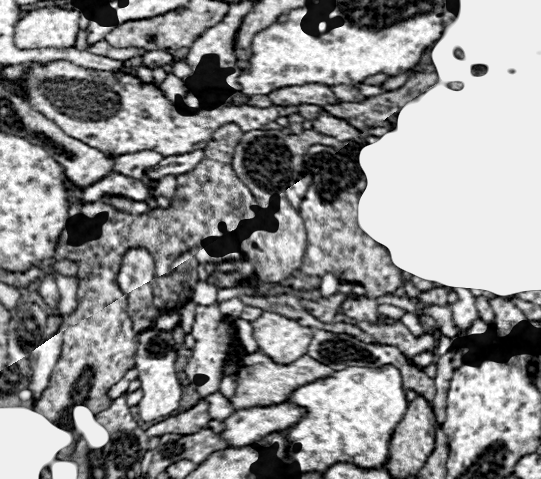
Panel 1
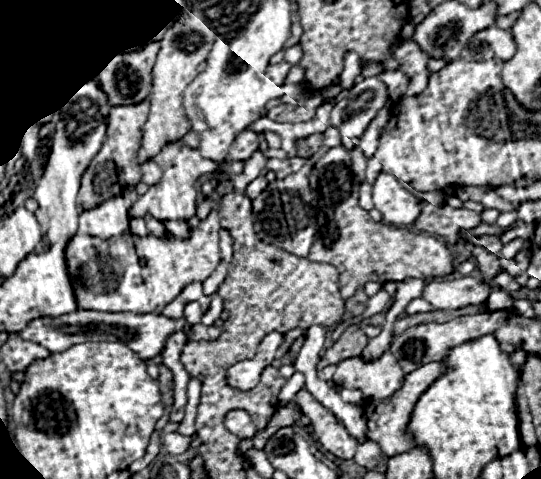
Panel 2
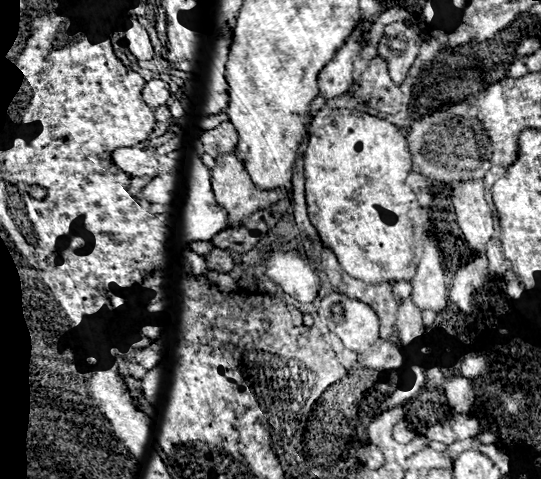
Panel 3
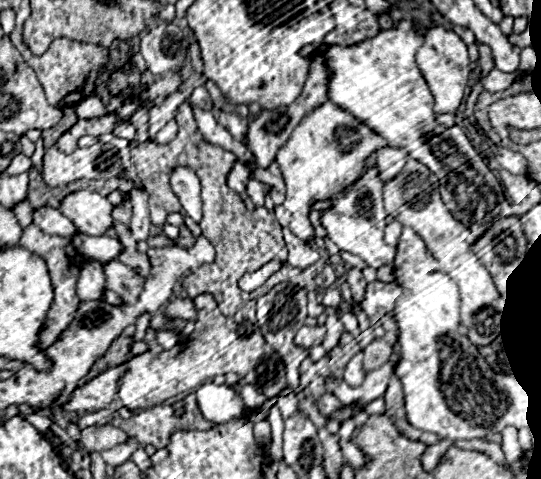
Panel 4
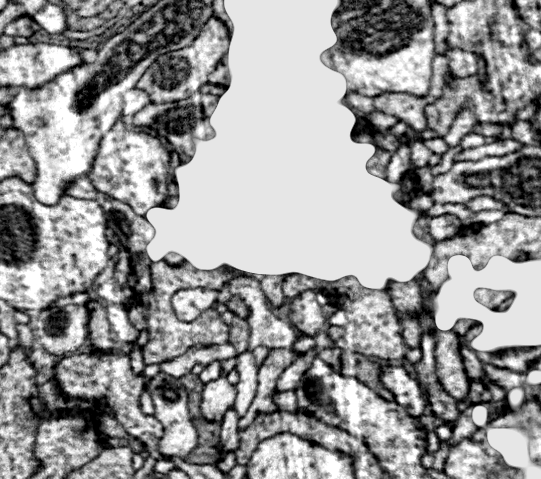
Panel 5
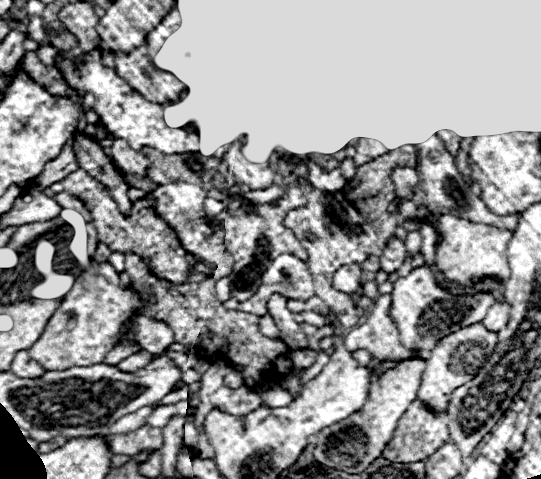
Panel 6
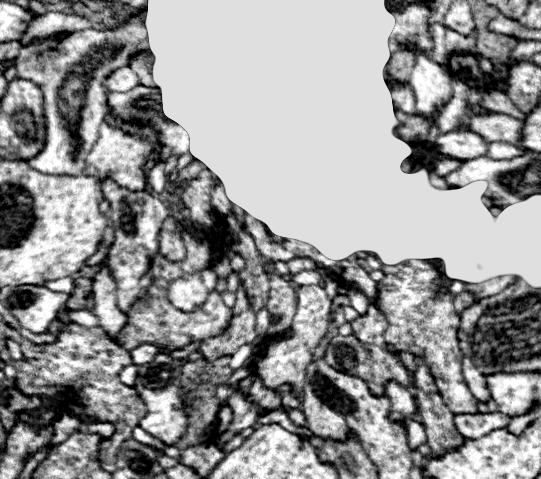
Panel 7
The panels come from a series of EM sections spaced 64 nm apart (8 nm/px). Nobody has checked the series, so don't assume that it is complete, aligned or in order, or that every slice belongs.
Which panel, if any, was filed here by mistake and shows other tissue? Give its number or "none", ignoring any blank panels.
3

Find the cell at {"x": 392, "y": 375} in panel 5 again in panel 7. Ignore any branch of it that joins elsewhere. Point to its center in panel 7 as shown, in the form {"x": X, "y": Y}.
{"x": 404, "y": 404}

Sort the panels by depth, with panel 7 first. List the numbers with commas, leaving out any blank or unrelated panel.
7, 6, 5, 4, 2, 1

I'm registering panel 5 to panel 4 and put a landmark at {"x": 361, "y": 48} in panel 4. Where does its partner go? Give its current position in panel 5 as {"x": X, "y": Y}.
{"x": 31, "y": 145}

